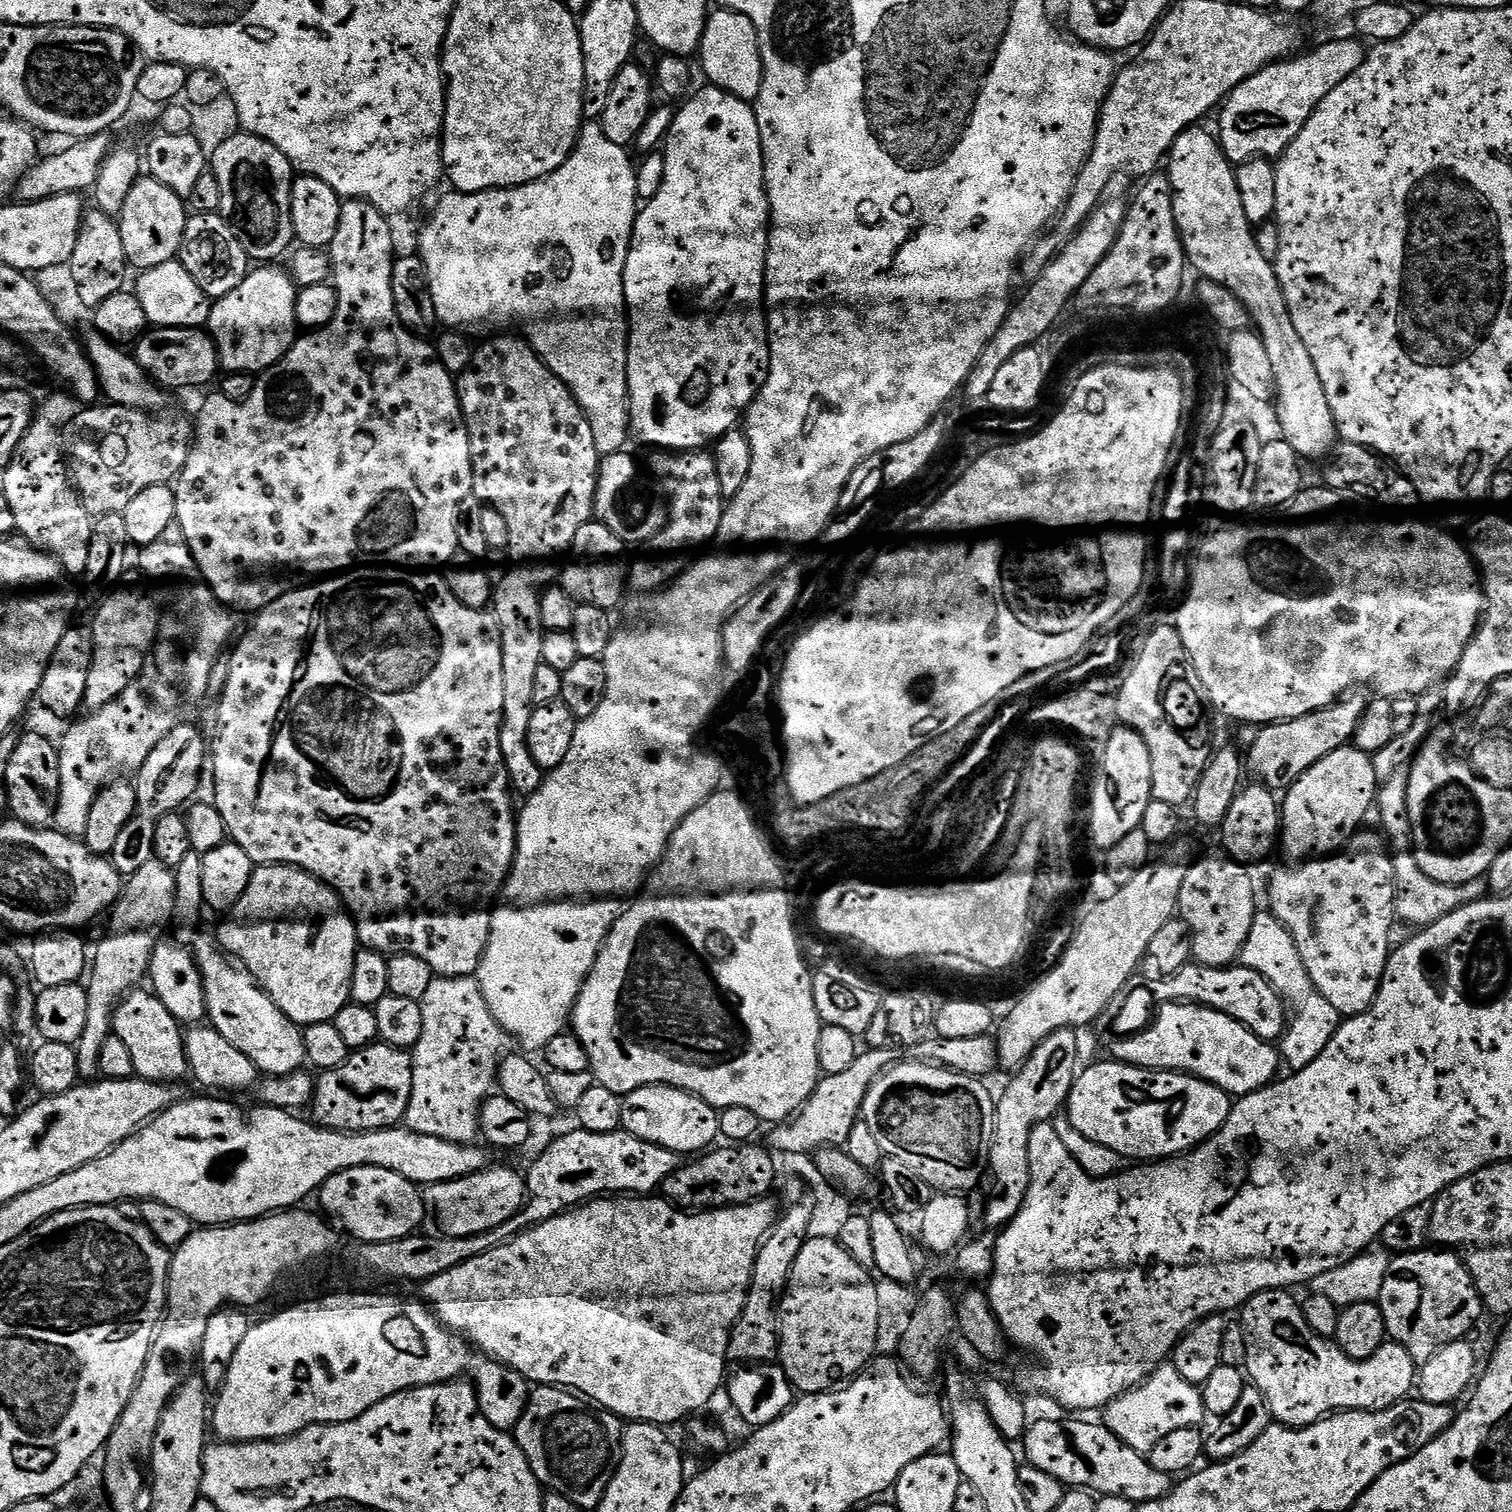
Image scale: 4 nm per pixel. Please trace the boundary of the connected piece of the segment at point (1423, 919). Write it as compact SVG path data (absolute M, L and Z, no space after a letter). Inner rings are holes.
M1411 843L1400 844L1391 853L1394 866L1394 906L1396 907L1397 921L1402 925L1413 924L1413 929L1423 930L1431 928L1446 914L1454 914L1462 906L1470 906L1476 900L1485 899L1488 892L1487 879L1471 880L1465 884L1447 884L1446 882L1434 882L1422 866L1418 866L1418 858Z

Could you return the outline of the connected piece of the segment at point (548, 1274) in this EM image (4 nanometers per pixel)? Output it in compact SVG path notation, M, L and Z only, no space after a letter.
M625 1195L623 1198L593 1198L569 1211L561 1212L559 1216L550 1218L541 1224L534 1224L531 1228L519 1233L511 1242L501 1244L499 1248L492 1248L488 1252L483 1252L481 1256L476 1256L472 1260L468 1260L465 1264L460 1264L454 1270L450 1270L446 1274L438 1274L433 1280L427 1281L423 1285L423 1299L427 1301L433 1312L436 1313L437 1320L444 1325L450 1332L455 1332L457 1336L468 1341L469 1345L477 1353L483 1354L491 1359L497 1360L500 1364L505 1364L507 1368L513 1368L517 1374L523 1376L532 1386L555 1386L565 1390L571 1390L573 1393L579 1394L583 1399L591 1402L593 1405L599 1406L605 1412L613 1412L615 1416L619 1416L624 1422L639 1422L642 1424L658 1424L661 1426L669 1426L668 1424L676 1424L687 1421L693 1414L700 1414L704 1407L711 1402L716 1396L716 1391L721 1391L722 1385L726 1380L726 1372L724 1376L724 1364L729 1363L728 1359L728 1343L730 1342L730 1334L736 1320L742 1314L744 1303L748 1297L748 1287L752 1281L752 1271L754 1270L754 1262L756 1254L763 1244L765 1236L771 1232L778 1219L778 1208L776 1212L776 1204L772 1198L761 1198L759 1200L751 1200L748 1204L729 1204L727 1208L710 1208L707 1210L685 1210L663 1198L657 1198L655 1195L633 1196Z

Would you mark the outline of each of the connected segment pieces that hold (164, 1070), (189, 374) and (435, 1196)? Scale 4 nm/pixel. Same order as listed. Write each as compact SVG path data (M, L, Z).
M133 990L116 1006L112 1014L112 1031L130 1050L136 1076L155 1084L175 1085L175 1080L189 1075L188 1055L184 1049L185 1029L179 1020L162 1006L151 991Z
M158 328L145 331L135 341L134 355L140 367L157 385L165 389L200 388L217 379L216 341L207 331L198 328Z
M485 1167L482 1172L475 1172L469 1176L463 1176L450 1182L441 1184L429 1184L426 1188L426 1204L432 1208L448 1223L446 1228L449 1236L481 1236L484 1232L492 1232L498 1226L502 1226L508 1220L513 1220L517 1212L524 1207L526 1199L526 1180L512 1168L492 1168Z

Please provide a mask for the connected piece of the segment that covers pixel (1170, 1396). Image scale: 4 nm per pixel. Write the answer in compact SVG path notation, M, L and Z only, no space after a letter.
M1171 1362L1161 1364L1138 1387L1114 1398L1102 1409L1102 1423L1108 1427L1110 1434L1122 1438L1126 1446L1145 1454L1154 1450L1154 1445L1161 1438L1166 1438L1166 1434L1203 1425L1203 1420L1206 1420L1206 1413L1200 1388L1186 1382Z

